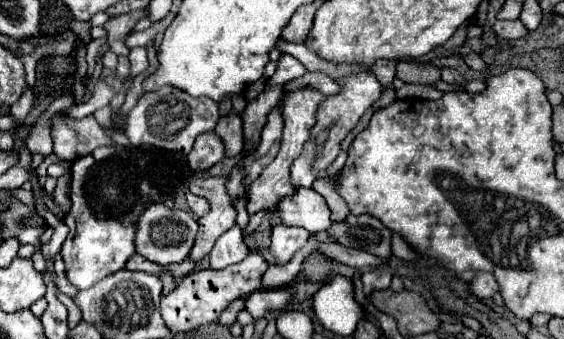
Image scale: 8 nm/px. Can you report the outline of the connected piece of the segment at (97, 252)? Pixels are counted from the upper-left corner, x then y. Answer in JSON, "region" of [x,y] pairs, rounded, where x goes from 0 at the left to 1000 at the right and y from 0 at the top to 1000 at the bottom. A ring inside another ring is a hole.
{"region":[[[160,454],[133,472],[126,487],[124,587],[128,587],[128,611],[124,611],[121,634],[113,634],[113,658],[124,670],[124,687],[121,687],[121,699],[110,723],[110,740],[106,740],[110,764],[117,776],[121,829],[142,858],[160,853],[177,823],[220,794],[223,776],[241,746],[241,729],[238,729],[241,640],[234,640],[227,658],[220,658],[216,640],[174,646],[152,599],[147,546],[152,516],[167,481],[168,472]]]}

